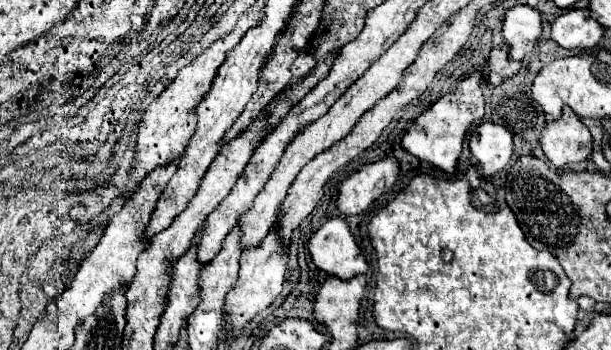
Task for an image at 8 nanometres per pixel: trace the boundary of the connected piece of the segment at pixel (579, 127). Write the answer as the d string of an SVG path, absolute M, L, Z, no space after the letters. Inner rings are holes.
M564 106L558 120L544 126L538 140L546 158L558 170L564 170L568 164L582 162L592 154L590 130L568 106Z

